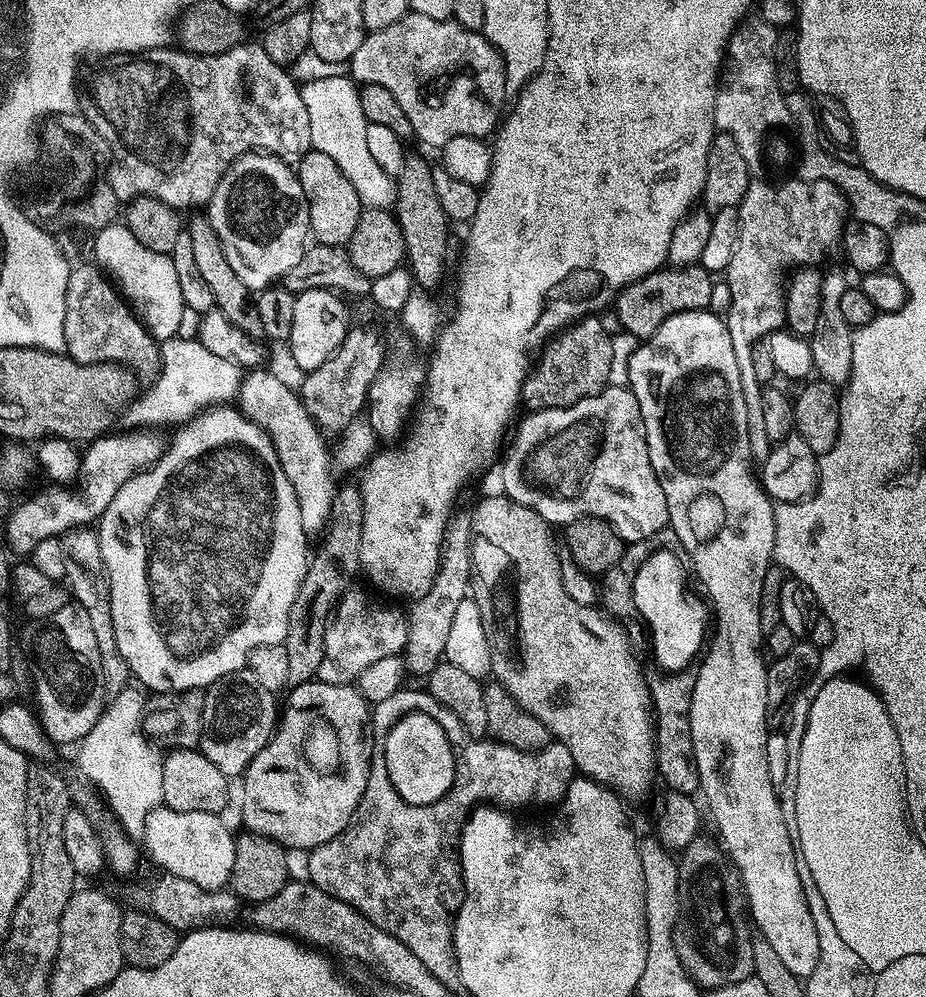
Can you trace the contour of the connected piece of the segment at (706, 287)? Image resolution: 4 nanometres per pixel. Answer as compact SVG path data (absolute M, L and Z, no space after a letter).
M665 266L658 272L652 272L628 284L614 301L616 316L620 319L620 328L625 333L639 338L647 338L656 327L675 312L699 312L708 308L713 277L699 266L673 268Z

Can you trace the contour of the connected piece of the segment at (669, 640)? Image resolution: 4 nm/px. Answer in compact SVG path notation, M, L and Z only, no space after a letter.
M672 551L654 553L635 573L632 584L633 607L650 626L654 654L668 672L682 669L697 651L697 654L701 651L708 628L707 605L702 600L700 602L696 595L686 592L688 572L685 563L679 559L681 557Z

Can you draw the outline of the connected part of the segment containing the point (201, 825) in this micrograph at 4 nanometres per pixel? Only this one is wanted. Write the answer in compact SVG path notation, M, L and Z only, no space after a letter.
M156 807L144 822L142 843L148 847L152 860L165 873L186 878L202 888L223 889L231 878L234 866L234 832L214 812L179 812L173 808Z

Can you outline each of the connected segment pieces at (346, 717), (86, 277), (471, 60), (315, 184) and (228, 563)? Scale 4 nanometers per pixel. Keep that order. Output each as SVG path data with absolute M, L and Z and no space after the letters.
M319 678L293 687L288 693L288 709L283 709L276 731L268 745L252 759L243 774L243 826L249 833L270 838L285 849L309 850L330 842L352 821L362 794L370 786L370 756L366 751L366 729L370 724L370 705L359 687L352 684L327 684Z
M95 263L75 265L66 290L66 318L64 319L64 347L67 355L79 364L111 364L127 369L137 377L155 377L161 366L160 344L149 334L139 316L114 287L113 281Z
M409 11L408 15L394 22L394 26L368 32L351 61L352 80L361 85L386 86L386 90L390 90L390 94L398 98L402 114L410 118L415 139L420 139L422 143L429 144L436 150L443 149L444 144L450 142L450 138L487 137L487 132L491 133L501 123L502 113L505 111L504 96L509 95L504 59L499 50L484 37L483 32L466 30L451 18L435 20L426 18L426 14Z
M315 150L300 157L295 174L306 194L310 214L308 231L311 239L317 244L347 245L350 234L354 234L354 226L358 226L358 218L362 211L358 193L351 186L349 179L342 174L342 170L329 155Z
M212 406L181 423L172 441L167 441L155 464L139 471L114 494L114 502L106 506L98 521L98 535L102 546L102 558L108 571L110 586L110 610L114 618L114 638L118 638L118 650L128 663L129 673L141 680L149 693L191 692L207 689L218 678L231 672L239 672L247 665L248 655L255 647L283 644L287 636L287 622L299 587L302 586L310 561L308 544L310 537L302 530L302 514L298 510L298 498L290 478L278 462L272 440L236 406Z

